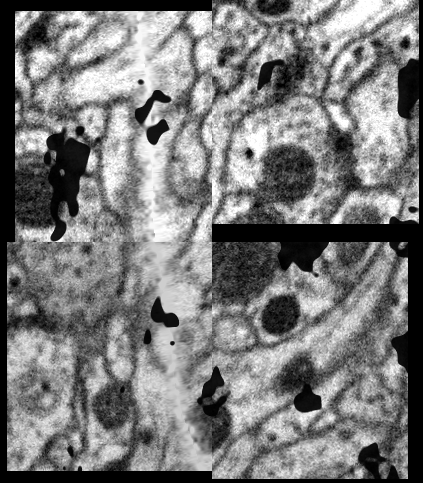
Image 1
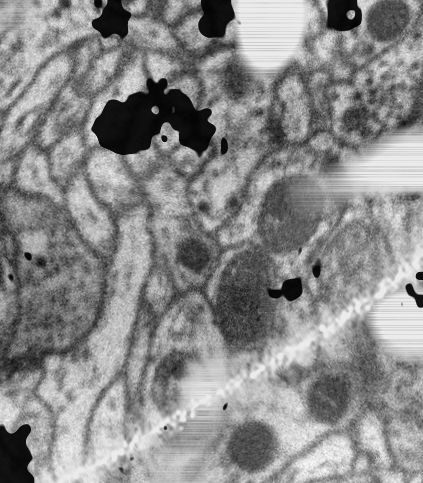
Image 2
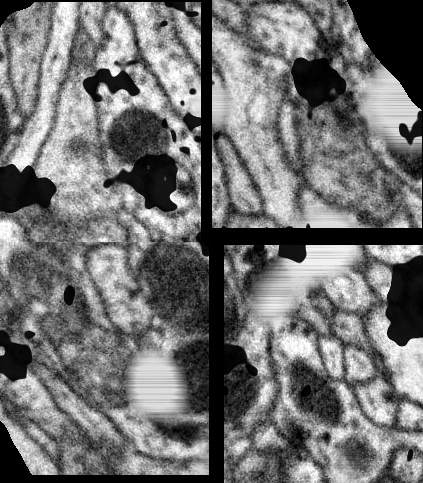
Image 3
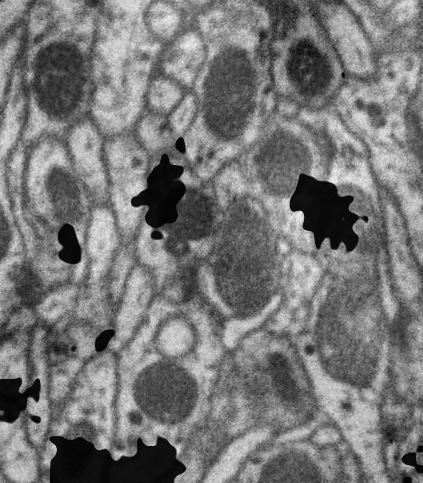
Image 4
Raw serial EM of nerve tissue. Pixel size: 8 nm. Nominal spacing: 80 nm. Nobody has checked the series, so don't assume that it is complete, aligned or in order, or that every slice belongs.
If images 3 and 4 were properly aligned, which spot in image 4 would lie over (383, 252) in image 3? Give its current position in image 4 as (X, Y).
(66, 168)

